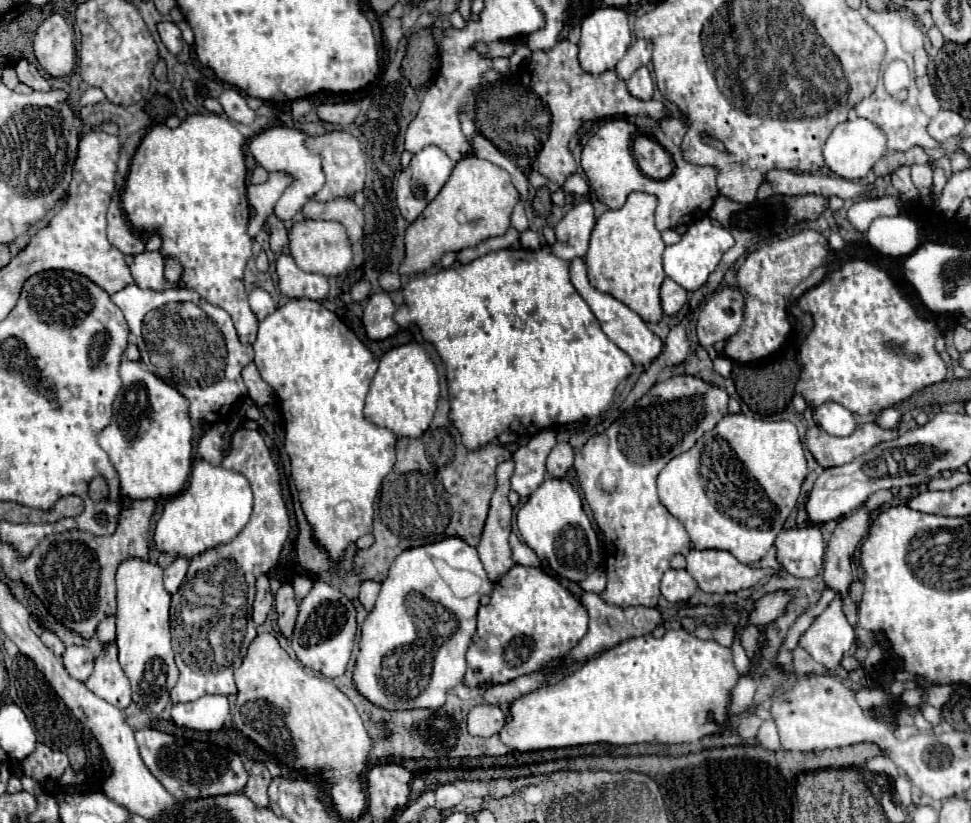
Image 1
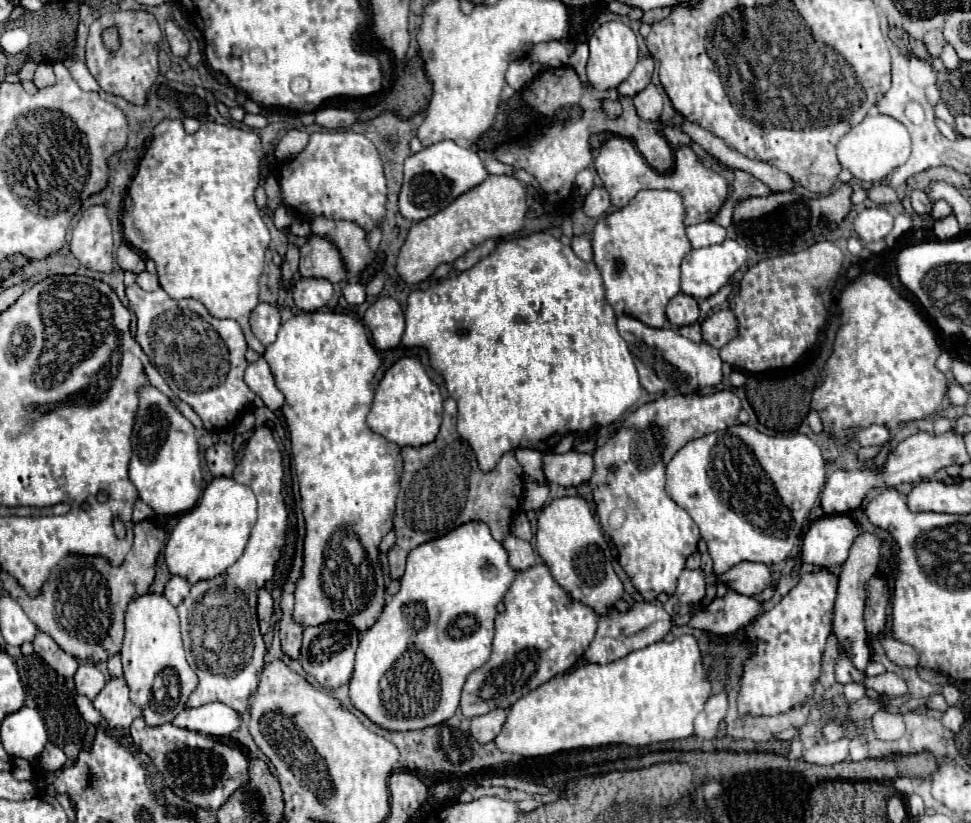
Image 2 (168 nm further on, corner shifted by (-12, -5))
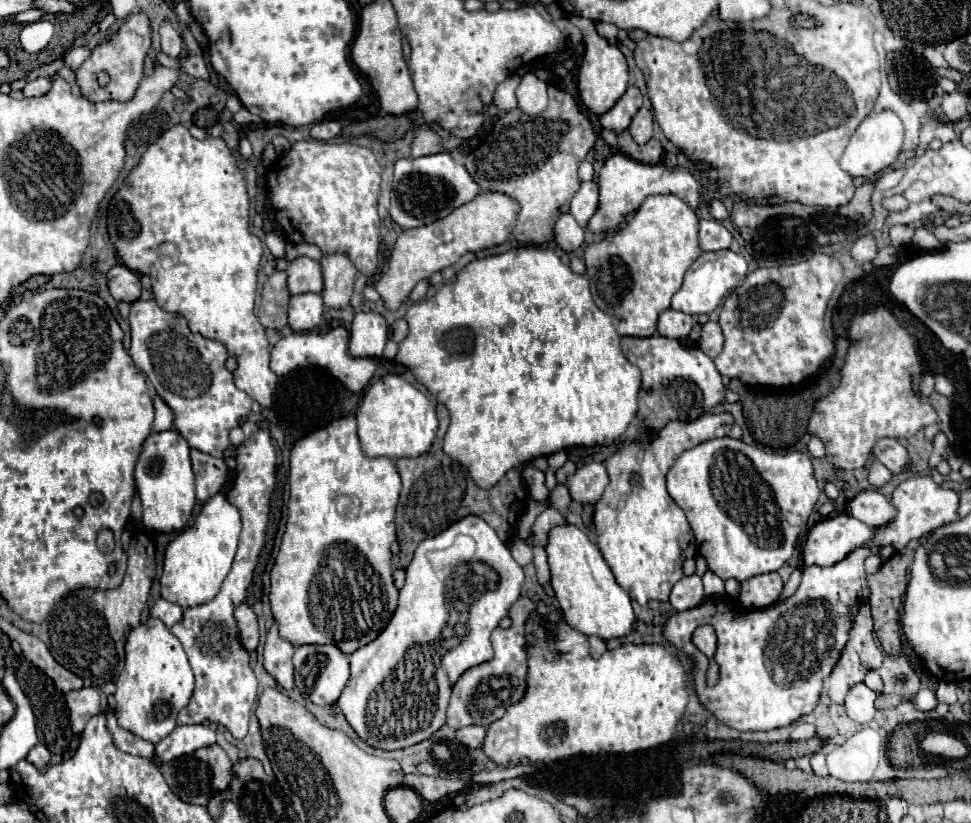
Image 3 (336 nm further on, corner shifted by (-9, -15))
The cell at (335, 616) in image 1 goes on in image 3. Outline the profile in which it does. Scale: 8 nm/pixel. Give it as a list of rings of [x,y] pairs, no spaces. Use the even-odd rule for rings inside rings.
[[[299,646],[293,656],[295,686],[313,704],[335,704],[349,680],[349,658],[337,646]]]

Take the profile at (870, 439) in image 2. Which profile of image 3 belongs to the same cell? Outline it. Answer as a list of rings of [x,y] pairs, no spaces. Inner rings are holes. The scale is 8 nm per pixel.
[[[881,438],[875,448],[873,454],[877,460],[881,460],[893,474],[901,474],[909,468],[909,452],[905,450],[905,446],[899,444],[899,440],[895,438]]]

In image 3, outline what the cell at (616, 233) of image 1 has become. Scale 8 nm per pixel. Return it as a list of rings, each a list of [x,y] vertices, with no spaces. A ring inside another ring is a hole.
[[[663,194],[663,196],[649,196],[623,230],[609,234],[601,242],[585,248],[583,258],[587,266],[587,278],[591,282],[593,300],[597,308],[601,308],[605,314],[611,312],[619,320],[617,332],[621,336],[647,338],[655,334],[659,314],[669,308],[671,296],[681,288],[685,272],[691,268],[695,258],[703,254],[703,250],[699,248],[697,234],[699,234],[699,218],[689,208],[689,204],[685,204],[685,200],[673,194]]]

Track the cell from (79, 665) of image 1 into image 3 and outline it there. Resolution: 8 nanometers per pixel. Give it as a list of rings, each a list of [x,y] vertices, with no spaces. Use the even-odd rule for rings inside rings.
[[[81,688],[67,694],[67,706],[71,716],[71,730],[75,734],[83,732],[87,720],[101,712],[99,692],[95,688]]]

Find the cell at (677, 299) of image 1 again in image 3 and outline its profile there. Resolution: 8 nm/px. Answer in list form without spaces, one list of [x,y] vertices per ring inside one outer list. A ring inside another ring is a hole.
[[[665,310],[661,316],[659,316],[659,322],[657,322],[657,332],[665,338],[675,338],[675,340],[685,340],[691,330],[695,326],[695,320],[685,314],[685,312],[677,312],[677,310]]]

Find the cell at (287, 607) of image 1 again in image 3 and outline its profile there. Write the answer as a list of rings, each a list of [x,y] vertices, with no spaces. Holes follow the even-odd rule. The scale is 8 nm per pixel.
[[[273,624],[265,638],[263,650],[263,666],[277,680],[283,690],[293,688],[293,646],[283,640],[277,632],[277,624]]]

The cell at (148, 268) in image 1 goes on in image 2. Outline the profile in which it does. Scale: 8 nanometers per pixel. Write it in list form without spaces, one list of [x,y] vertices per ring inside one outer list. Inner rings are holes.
[[[140,272],[136,278],[136,284],[144,290],[158,290],[160,282],[158,282],[158,274],[150,274],[150,272]]]

